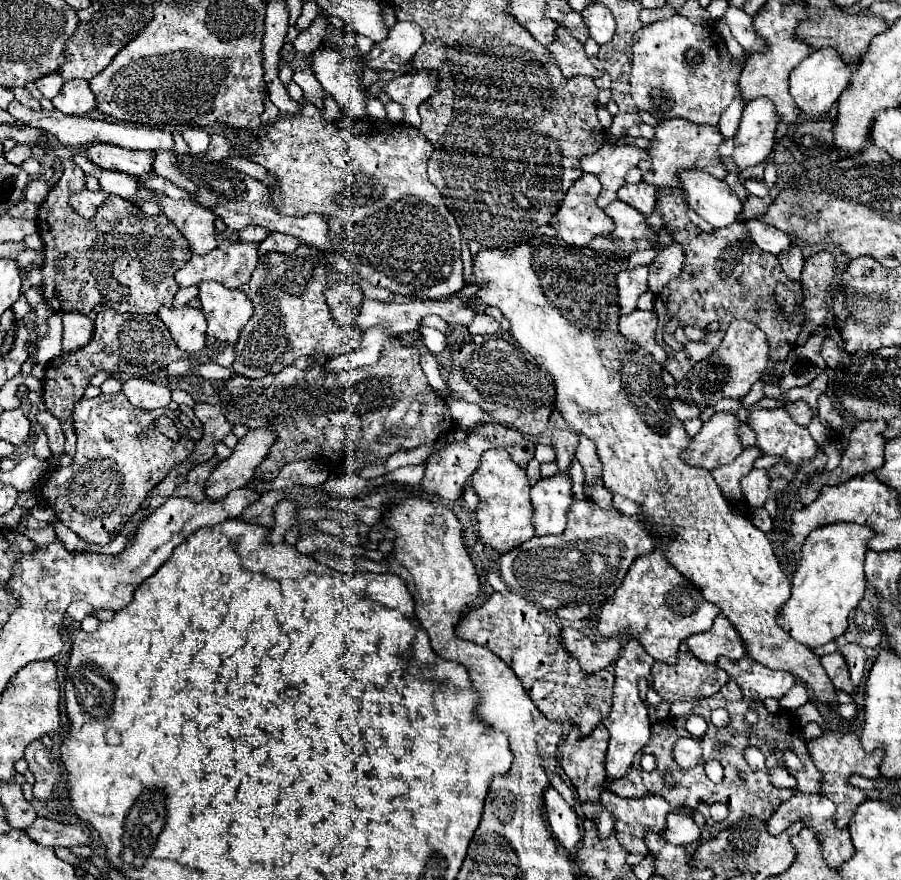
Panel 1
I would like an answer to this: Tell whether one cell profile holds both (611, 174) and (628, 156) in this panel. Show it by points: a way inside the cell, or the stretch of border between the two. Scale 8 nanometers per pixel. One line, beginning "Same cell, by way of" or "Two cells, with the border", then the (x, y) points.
Same cell, by way of (612, 161)

